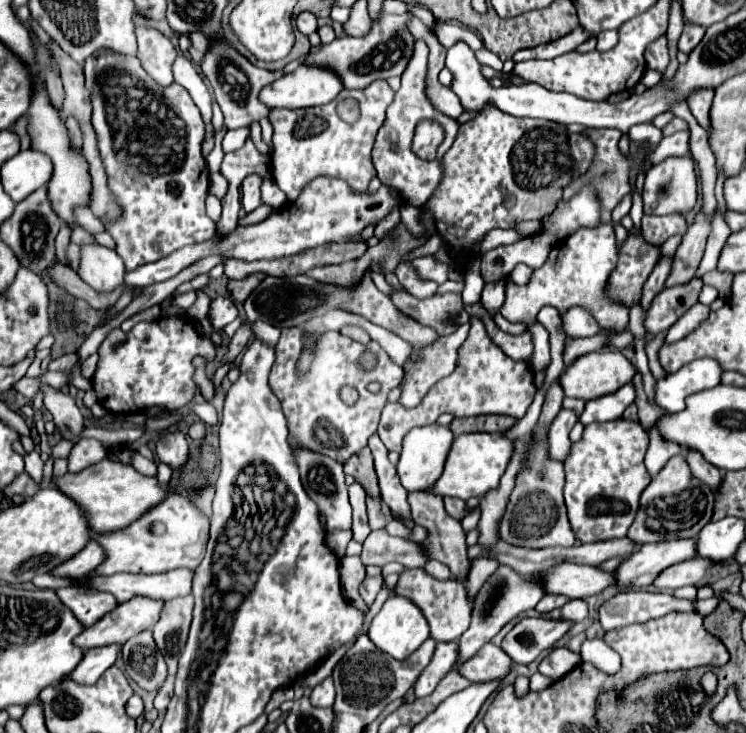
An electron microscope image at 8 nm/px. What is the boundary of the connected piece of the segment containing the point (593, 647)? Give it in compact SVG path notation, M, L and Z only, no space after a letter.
M602 638L586 640L580 648L580 654L582 654L582 662L592 664L604 674L614 674L620 670L620 656L610 646L606 646Z

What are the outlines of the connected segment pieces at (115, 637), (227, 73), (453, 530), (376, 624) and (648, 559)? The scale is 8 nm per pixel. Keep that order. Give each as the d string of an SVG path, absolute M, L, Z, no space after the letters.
M134 596L122 602L116 610L106 614L94 626L88 626L76 640L80 648L98 648L108 644L122 644L142 630L150 630L162 614L164 600L152 600L146 596Z
M224 42L214 44L214 48L206 54L206 60L202 62L202 72L214 88L214 100L220 104L220 108L224 112L224 122L228 128L250 126L250 122L268 116L270 108L262 106L262 102L258 102L258 94L260 94L262 86L270 86L270 82L276 82L278 78L284 76L282 70L268 72L268 70L262 70L262 68L250 64L244 56L240 56L234 50L234 46L228 46Z
M418 490L418 492L408 492L408 504L412 508L412 518L414 524L422 524L430 530L430 538L424 542L430 558L440 560L446 564L452 572L452 578L466 582L466 574L470 574L470 558L466 554L466 532L460 522L454 522L454 518L446 516L444 500L442 496L434 494L432 490Z
M390 596L384 602L382 610L374 616L368 636L382 652L390 654L396 660L406 660L430 636L430 632L428 632L426 618L422 616L422 612L418 610L416 604L412 604L408 598L402 598L402 596Z
M696 538L644 544L616 570L618 586L632 586L632 588L648 586L668 566L696 556L698 556Z

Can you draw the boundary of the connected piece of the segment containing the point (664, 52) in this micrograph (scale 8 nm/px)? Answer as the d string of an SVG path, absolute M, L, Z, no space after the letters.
M658 38L654 44L650 44L650 48L646 50L646 62L650 70L656 70L660 74L666 72L668 64L670 64L670 54L668 54L668 46L666 46L666 38Z

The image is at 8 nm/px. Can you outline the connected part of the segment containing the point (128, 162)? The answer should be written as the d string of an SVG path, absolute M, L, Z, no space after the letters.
M110 48L98 50L86 58L84 78L86 88L90 90L92 126L98 138L100 158L108 174L108 188L120 206L120 216L116 220L108 222L108 218L100 218L100 222L114 238L118 256L122 256L126 270L156 262L158 258L164 258L182 246L210 240L216 224L206 216L204 210L204 198L208 194L208 168L200 152L204 122L190 94L180 84L172 84L168 88L158 86L144 72L136 56L118 54Z

